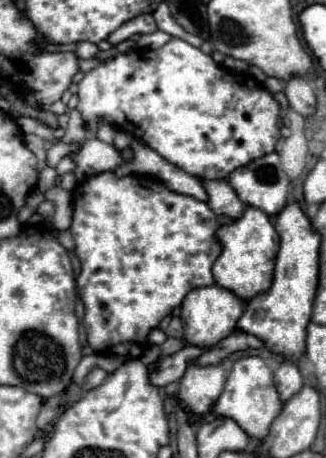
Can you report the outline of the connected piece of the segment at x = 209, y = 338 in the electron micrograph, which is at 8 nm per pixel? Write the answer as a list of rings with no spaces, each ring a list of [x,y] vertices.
[[[210,285],[210,287],[198,287],[190,291],[182,303],[182,323],[184,323],[184,341],[194,347],[214,347],[214,343],[220,343],[226,339],[234,323],[238,323],[238,315],[242,315],[244,303],[230,291]]]

